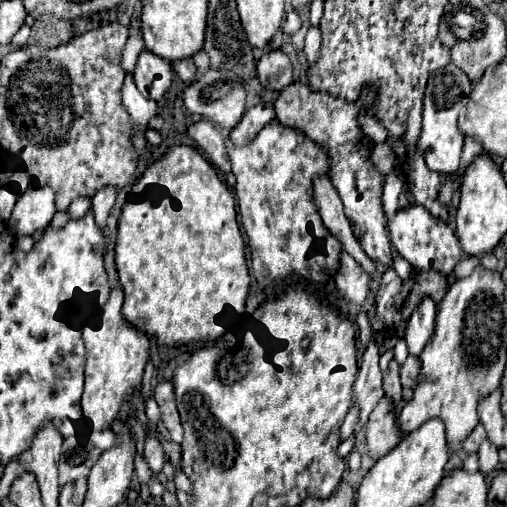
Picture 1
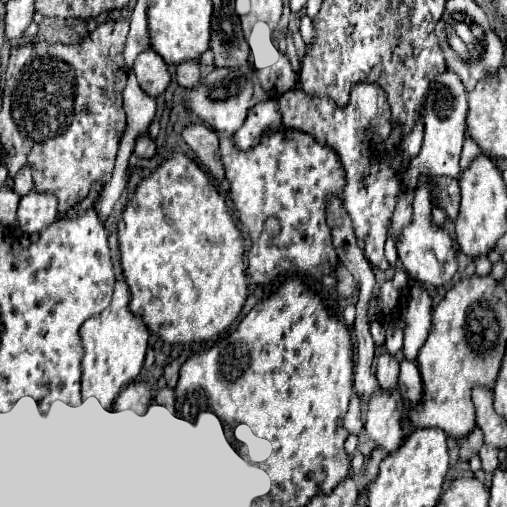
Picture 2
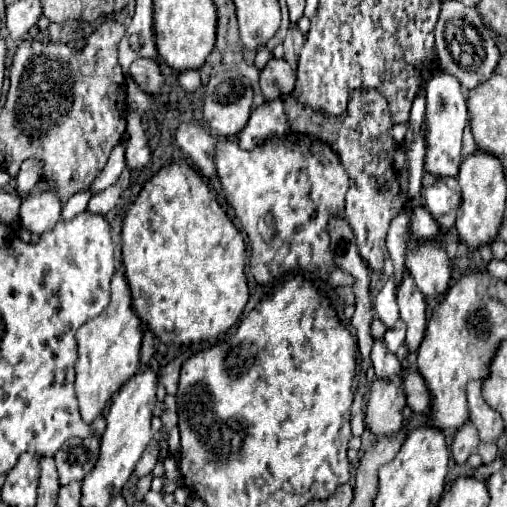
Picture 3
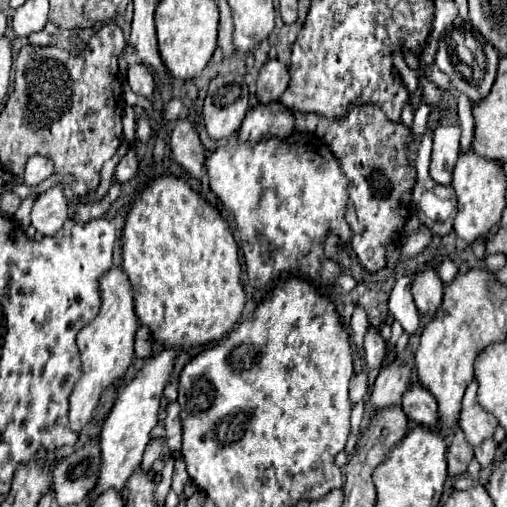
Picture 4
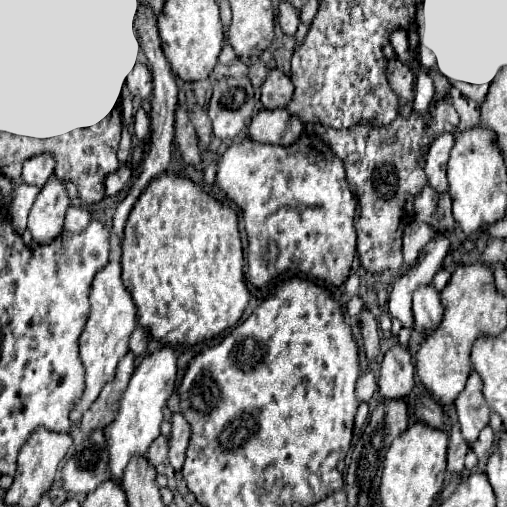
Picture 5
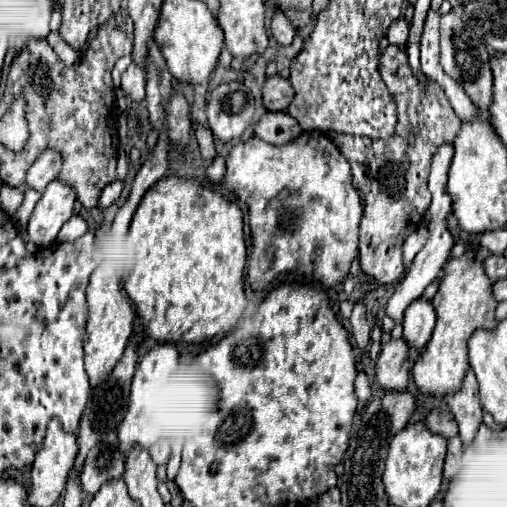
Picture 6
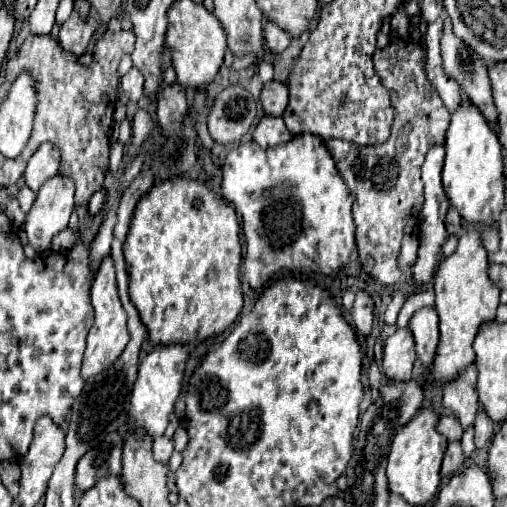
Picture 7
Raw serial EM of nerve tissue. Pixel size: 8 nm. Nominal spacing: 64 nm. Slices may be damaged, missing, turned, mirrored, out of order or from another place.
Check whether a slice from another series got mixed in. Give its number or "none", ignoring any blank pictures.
none

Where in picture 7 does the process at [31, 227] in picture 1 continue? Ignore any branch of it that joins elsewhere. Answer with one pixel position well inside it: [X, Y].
[53, 208]

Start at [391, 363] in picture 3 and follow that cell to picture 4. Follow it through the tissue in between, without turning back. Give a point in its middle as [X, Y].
[375, 354]

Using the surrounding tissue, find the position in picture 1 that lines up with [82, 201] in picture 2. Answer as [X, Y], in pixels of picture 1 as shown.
[82, 198]

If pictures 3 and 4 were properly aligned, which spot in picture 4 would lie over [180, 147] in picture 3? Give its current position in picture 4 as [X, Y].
[175, 149]

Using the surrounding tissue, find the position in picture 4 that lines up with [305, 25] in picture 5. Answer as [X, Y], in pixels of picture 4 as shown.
[301, 18]

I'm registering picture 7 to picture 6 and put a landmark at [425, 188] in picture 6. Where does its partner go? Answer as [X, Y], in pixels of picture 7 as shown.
[419, 181]

